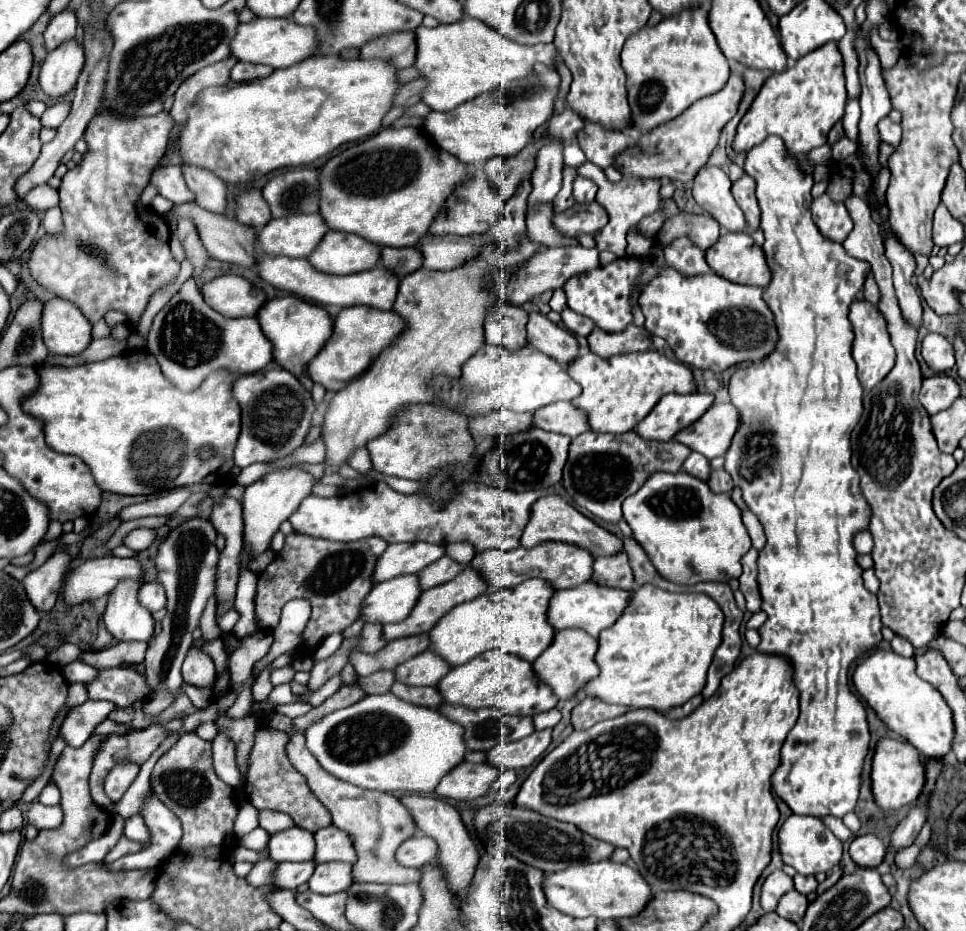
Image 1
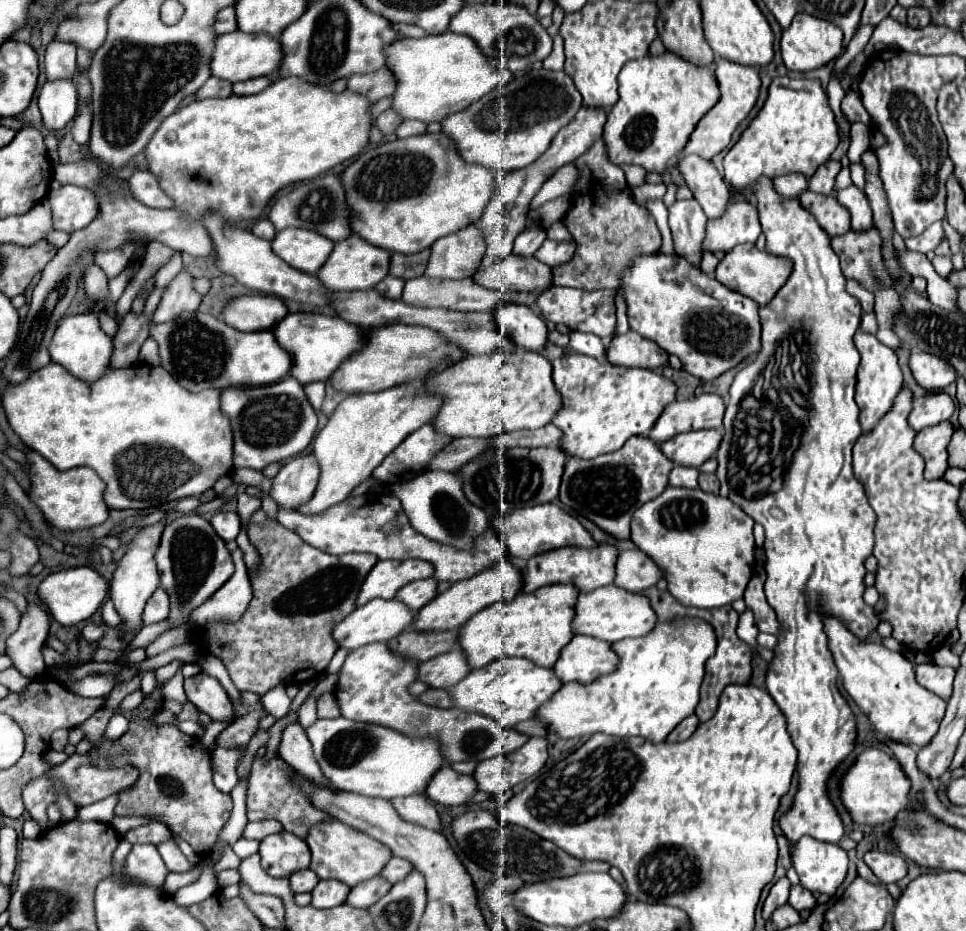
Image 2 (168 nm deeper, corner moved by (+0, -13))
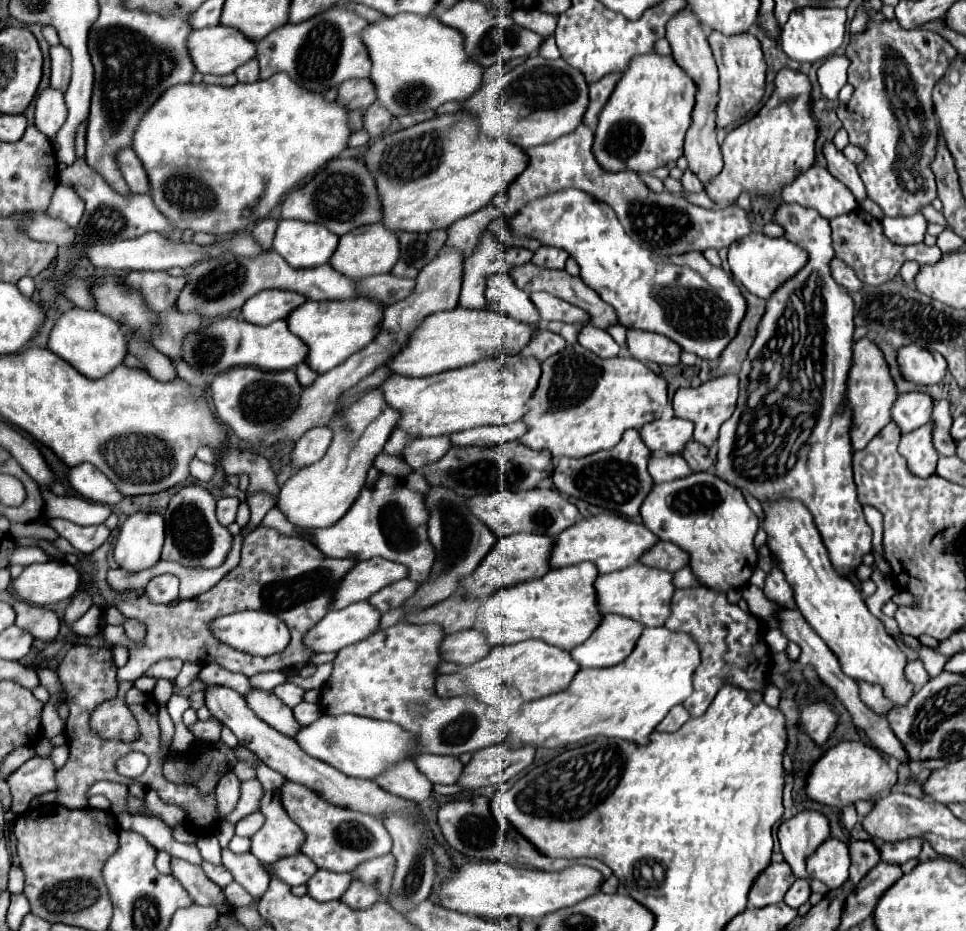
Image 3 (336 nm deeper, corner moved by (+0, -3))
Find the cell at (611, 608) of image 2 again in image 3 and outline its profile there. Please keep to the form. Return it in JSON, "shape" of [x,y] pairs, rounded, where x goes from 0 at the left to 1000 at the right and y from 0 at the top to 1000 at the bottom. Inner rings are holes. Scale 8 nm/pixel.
{"shape":[[[655,606],[653,610],[624,617],[616,623],[618,653],[624,662],[641,660],[641,662],[653,664],[657,668],[664,668],[666,672],[686,672],[693,662],[690,649],[695,644],[695,636],[699,634],[695,627],[695,621],[697,621],[697,617],[693,617],[693,614],[686,614],[680,610],[670,610],[664,606]]]}

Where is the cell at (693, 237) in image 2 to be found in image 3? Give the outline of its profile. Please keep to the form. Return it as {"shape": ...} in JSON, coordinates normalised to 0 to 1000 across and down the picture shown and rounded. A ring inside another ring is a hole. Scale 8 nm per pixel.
{"shape":[[[709,183],[709,187],[707,187],[707,191],[705,191],[705,198],[707,198],[707,202],[709,202],[709,206],[726,206],[728,204],[728,198],[713,185],[713,183]]]}

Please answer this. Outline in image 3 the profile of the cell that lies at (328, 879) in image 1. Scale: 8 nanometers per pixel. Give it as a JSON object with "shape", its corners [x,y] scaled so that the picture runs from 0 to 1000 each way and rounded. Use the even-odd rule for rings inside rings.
{"shape":[[[328,934],[326,941],[318,947],[318,960],[328,969],[351,967],[357,956],[361,954],[365,941],[363,939],[349,939],[341,934]]]}

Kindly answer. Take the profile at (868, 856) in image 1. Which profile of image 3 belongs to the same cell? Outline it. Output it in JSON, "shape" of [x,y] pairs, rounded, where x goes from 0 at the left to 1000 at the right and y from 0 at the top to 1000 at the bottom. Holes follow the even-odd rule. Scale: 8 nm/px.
{"shape":[[[933,902],[933,904],[908,904],[912,924],[918,928],[937,928],[951,919],[955,902]]]}

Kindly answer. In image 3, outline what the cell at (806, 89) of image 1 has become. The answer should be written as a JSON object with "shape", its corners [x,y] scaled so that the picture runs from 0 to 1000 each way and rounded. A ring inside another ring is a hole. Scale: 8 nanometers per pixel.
{"shape":[[[808,73],[802,82],[802,97],[798,101],[798,105],[794,107],[794,112],[771,133],[767,133],[765,137],[757,140],[746,157],[748,163],[748,183],[746,187],[736,193],[736,198],[732,198],[732,208],[742,217],[742,219],[757,219],[763,215],[763,211],[773,204],[773,206],[784,206],[784,208],[798,208],[800,204],[808,202],[811,198],[817,198],[817,193],[821,193],[827,185],[833,185],[835,180],[844,178],[844,153],[846,153],[846,142],[848,142],[848,133],[842,127],[842,122],[837,122],[837,114],[840,114],[840,88],[835,84],[835,79],[827,77],[827,75],[819,75],[819,73]]]}

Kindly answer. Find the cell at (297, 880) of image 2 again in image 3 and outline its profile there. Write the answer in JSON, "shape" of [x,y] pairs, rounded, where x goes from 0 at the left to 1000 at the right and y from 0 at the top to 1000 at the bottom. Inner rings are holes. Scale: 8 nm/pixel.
{"shape":[[[314,917],[297,919],[297,922],[281,928],[281,932],[283,932],[283,939],[289,941],[299,952],[318,950],[318,945],[328,937],[328,930],[322,924],[318,924],[318,919],[314,919]]]}

